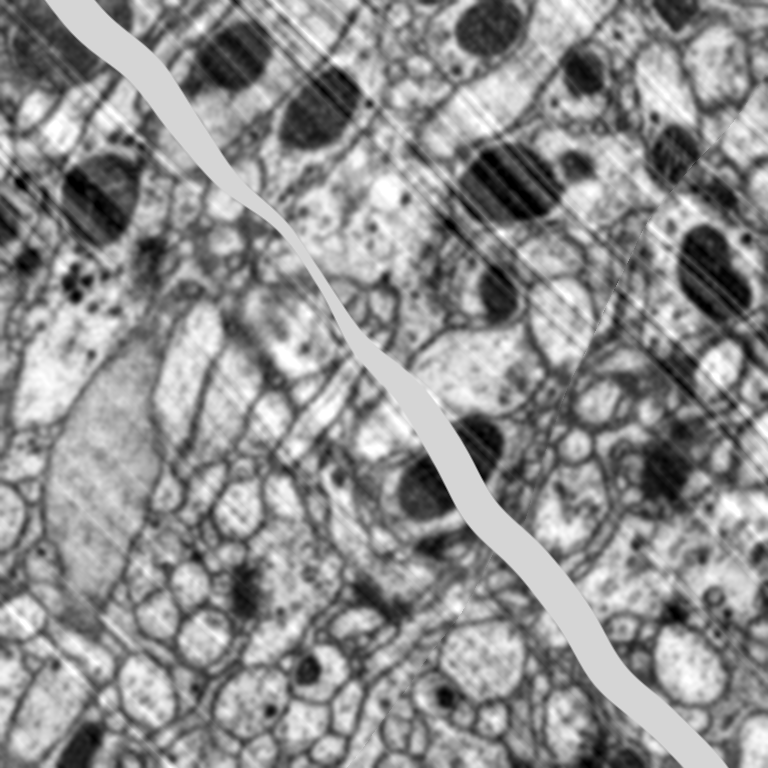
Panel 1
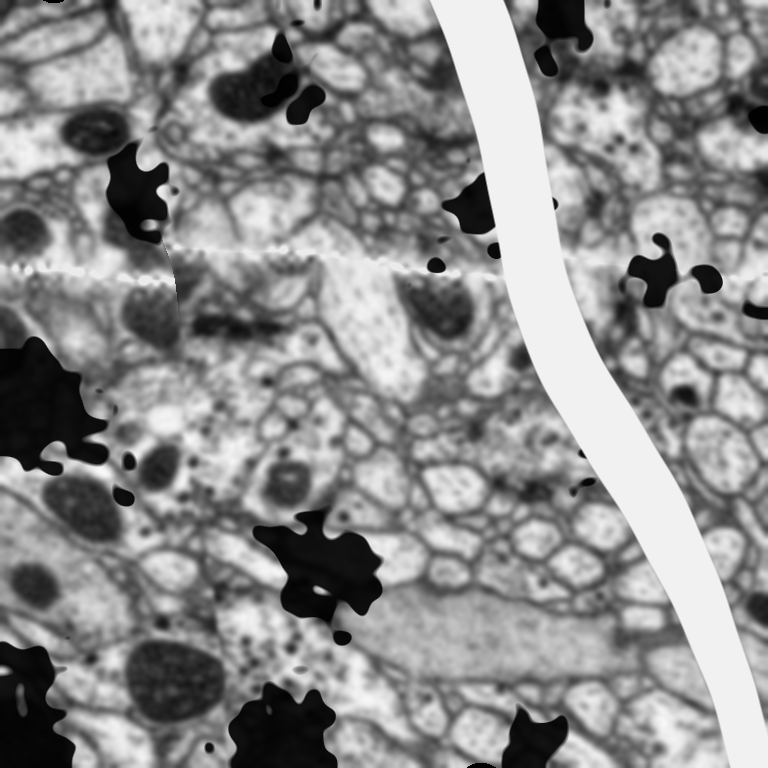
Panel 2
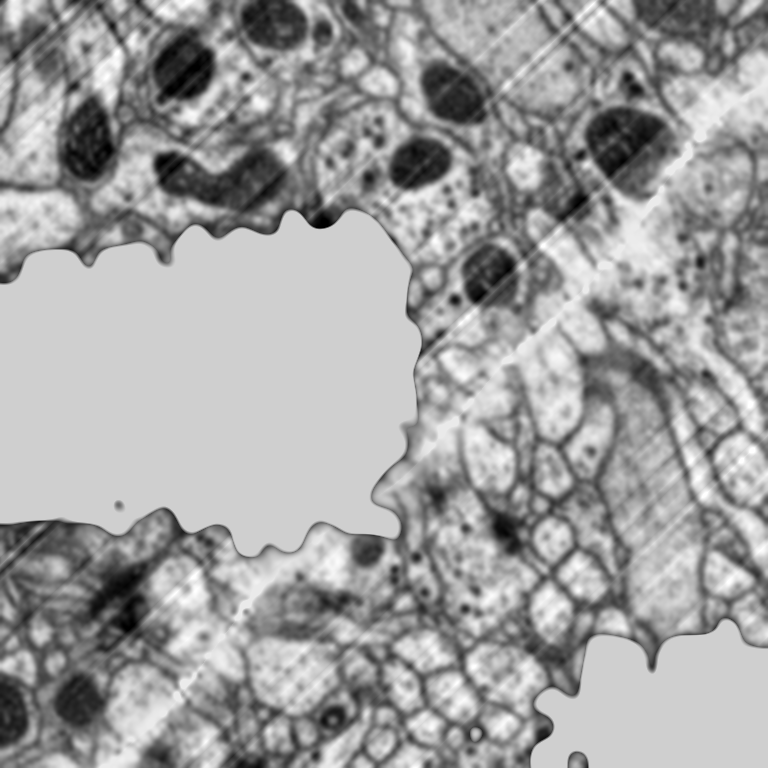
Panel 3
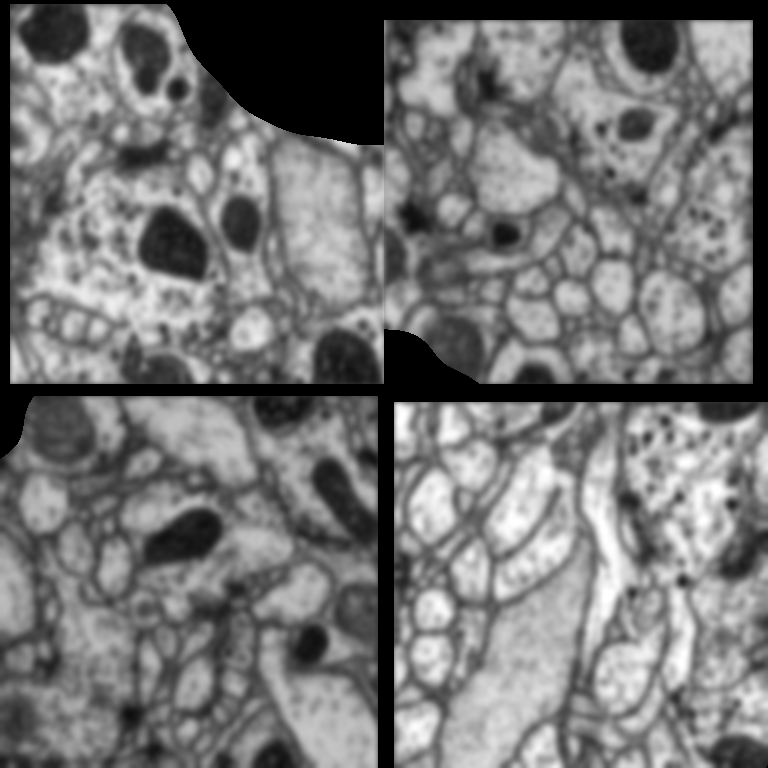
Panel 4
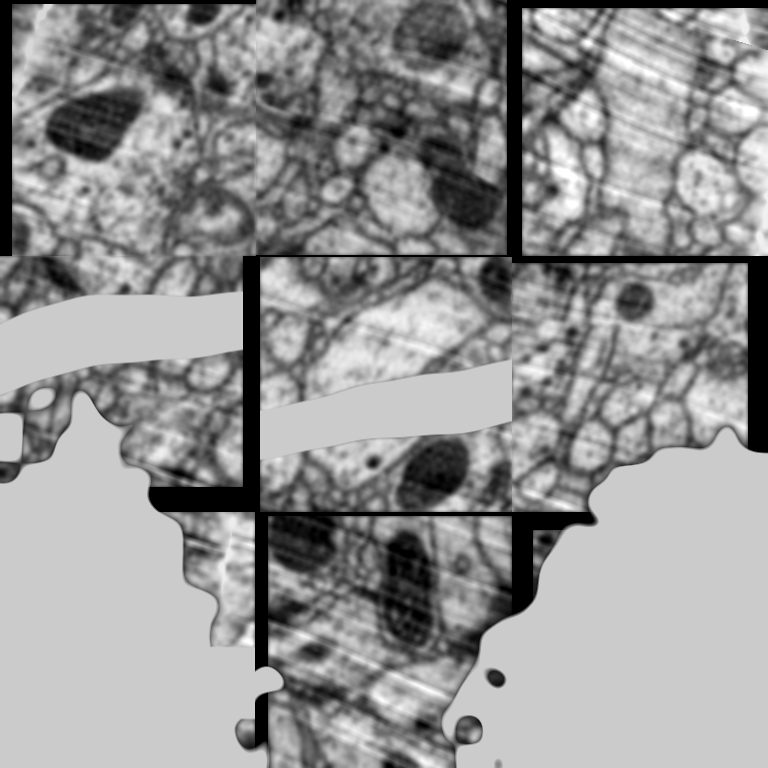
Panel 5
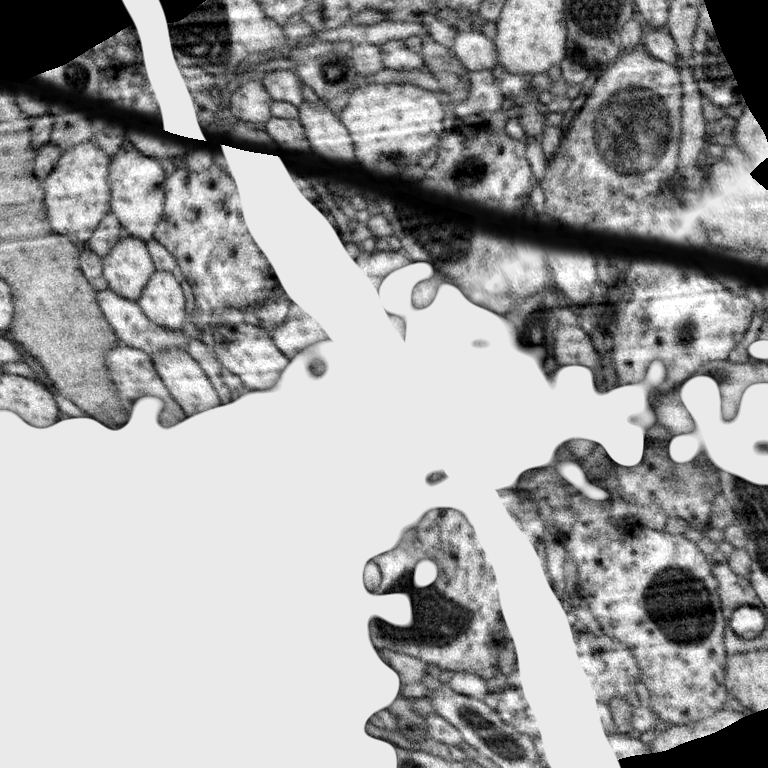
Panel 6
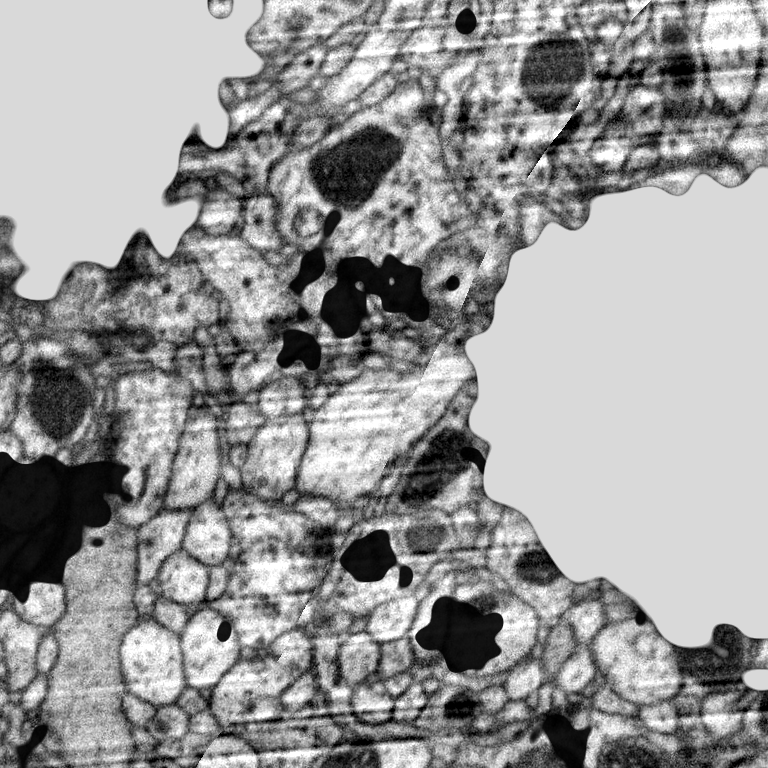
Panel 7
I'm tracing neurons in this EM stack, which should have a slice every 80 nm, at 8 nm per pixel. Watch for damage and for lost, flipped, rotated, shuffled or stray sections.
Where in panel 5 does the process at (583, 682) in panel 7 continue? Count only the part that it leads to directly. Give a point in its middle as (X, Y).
(339, 186)

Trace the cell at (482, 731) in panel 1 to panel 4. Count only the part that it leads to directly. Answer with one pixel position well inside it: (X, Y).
(451, 210)

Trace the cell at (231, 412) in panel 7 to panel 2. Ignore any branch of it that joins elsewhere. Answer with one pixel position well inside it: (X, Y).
(383, 476)

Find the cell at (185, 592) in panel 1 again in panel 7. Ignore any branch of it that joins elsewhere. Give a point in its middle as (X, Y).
(207, 539)

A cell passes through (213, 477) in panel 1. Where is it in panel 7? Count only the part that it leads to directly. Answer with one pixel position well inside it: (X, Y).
(159, 538)

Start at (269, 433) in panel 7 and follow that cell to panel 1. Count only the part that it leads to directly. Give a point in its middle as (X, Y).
(238, 512)

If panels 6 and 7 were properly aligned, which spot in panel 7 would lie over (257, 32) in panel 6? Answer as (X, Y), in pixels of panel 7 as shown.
(401, 764)

